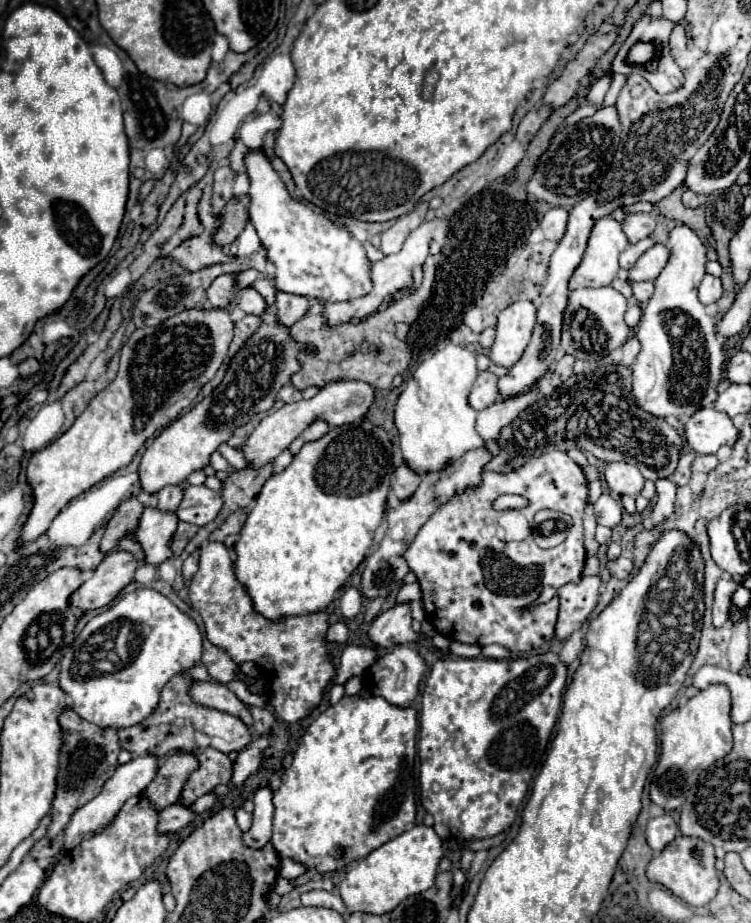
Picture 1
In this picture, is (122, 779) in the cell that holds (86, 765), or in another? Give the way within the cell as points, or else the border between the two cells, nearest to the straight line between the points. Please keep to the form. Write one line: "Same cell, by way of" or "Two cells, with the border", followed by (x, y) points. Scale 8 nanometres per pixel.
Two cells, with the border (64, 830), (71, 821), (71, 816), (81, 806), (87, 804), (96, 795), (99, 795), (105, 782), (113, 776), (118, 765)

